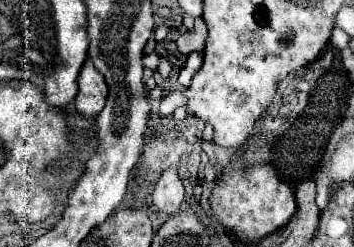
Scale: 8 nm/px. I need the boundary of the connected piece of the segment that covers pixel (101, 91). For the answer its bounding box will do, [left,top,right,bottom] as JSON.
[76,59,108,117]

